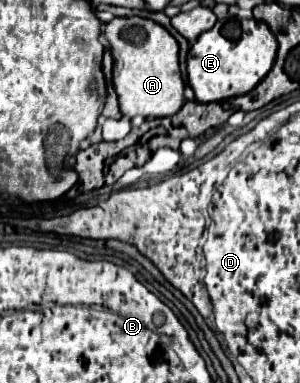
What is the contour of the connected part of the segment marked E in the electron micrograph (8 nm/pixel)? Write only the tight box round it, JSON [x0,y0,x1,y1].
[188,16,278,102]

